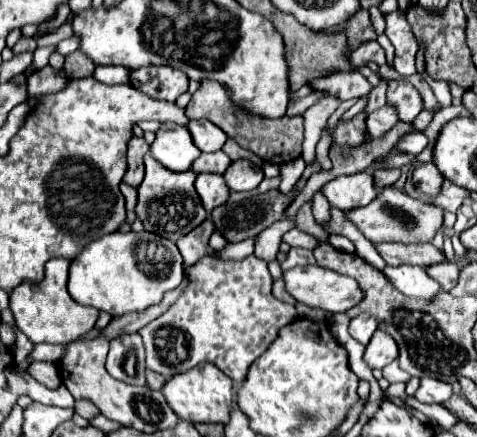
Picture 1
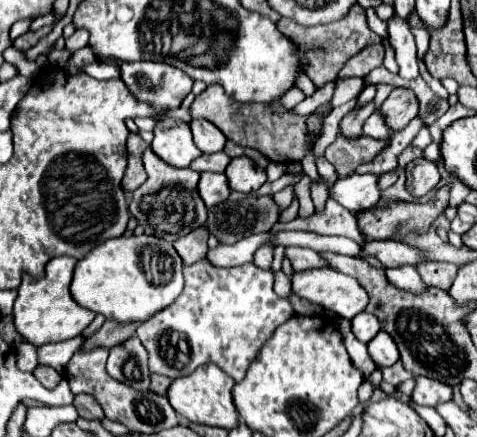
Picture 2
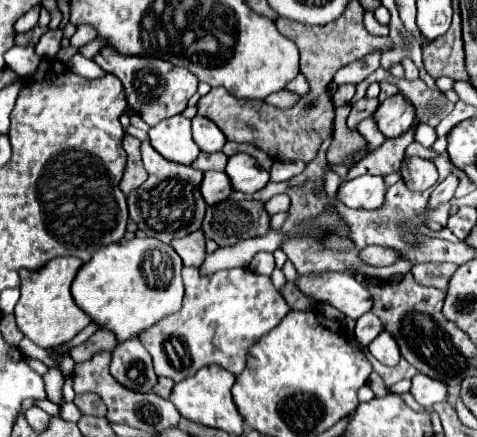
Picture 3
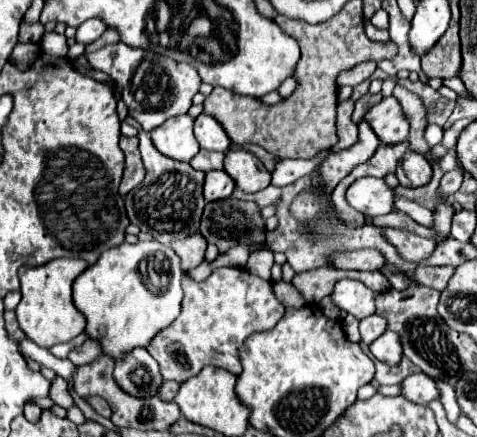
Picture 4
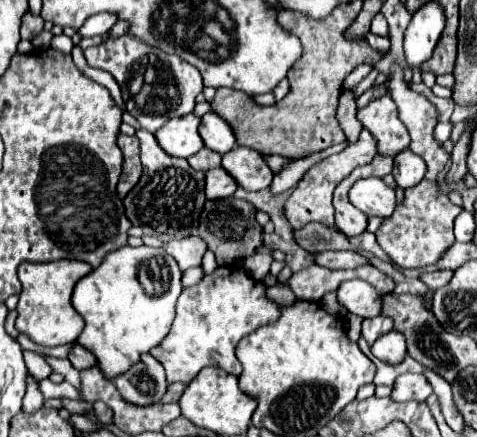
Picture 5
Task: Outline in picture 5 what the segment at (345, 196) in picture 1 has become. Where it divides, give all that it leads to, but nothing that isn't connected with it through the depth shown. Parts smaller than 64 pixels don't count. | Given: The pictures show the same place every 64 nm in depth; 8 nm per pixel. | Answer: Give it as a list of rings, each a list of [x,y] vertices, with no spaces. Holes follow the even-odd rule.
[[[364,178],[350,188],[350,202],[366,216],[388,218],[396,208],[396,194],[380,178]]]

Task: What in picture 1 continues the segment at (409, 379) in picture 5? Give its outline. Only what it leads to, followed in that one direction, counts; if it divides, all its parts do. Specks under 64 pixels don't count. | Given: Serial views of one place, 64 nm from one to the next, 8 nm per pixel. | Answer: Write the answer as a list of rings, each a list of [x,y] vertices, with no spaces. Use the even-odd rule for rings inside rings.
[[[422,378],[420,388],[414,394],[414,398],[424,404],[444,404],[450,396],[452,396],[452,386],[432,378]]]

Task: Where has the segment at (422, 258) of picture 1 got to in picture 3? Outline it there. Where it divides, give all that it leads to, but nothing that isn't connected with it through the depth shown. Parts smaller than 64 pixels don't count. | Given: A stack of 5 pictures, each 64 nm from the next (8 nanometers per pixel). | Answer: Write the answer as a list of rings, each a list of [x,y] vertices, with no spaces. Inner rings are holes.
[[[366,246],[364,250],[360,250],[360,258],[368,266],[388,266],[400,260],[396,252],[392,252],[390,248],[382,248],[382,246]]]

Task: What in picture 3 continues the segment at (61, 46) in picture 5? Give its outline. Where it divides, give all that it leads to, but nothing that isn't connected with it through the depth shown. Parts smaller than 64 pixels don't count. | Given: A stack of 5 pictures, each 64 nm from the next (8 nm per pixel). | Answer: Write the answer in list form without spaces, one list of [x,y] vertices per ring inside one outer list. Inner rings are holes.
[[[48,30],[44,36],[42,36],[42,42],[36,44],[36,54],[40,58],[46,58],[46,56],[56,56],[58,50],[60,50],[60,42],[62,42],[63,32],[62,30]]]

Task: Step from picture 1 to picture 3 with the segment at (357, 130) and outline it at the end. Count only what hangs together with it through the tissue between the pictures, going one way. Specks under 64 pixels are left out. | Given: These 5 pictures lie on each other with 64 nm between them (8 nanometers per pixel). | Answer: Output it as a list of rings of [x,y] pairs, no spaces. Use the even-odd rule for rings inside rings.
[[[366,96],[360,98],[358,102],[354,102],[352,104],[352,112],[348,116],[348,126],[356,128],[360,124],[360,120],[372,116],[372,112],[378,108],[378,104],[380,104],[378,98],[366,98]]]

